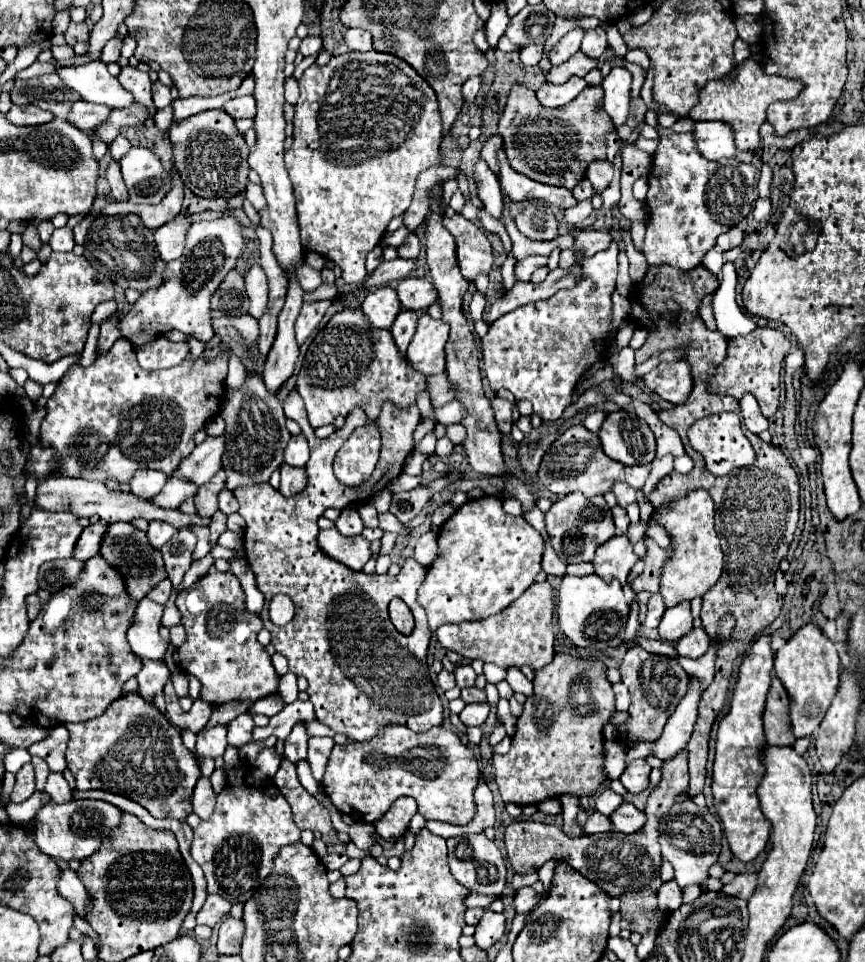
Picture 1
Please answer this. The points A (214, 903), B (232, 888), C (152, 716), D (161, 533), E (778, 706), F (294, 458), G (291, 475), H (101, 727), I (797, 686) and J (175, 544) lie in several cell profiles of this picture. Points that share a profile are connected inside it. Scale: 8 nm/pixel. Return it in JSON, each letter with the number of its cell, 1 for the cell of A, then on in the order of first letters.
{"A":1,"B":2,"C":3,"D":4,"E":5,"F":6,"G":7,"H":3,"I":8,"J":9}

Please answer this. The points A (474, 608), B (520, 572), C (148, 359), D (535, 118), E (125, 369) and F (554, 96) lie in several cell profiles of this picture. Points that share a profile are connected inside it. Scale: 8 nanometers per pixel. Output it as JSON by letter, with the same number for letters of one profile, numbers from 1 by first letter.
{"A":1,"B":1,"C":2,"D":3,"E":4,"F":5}

